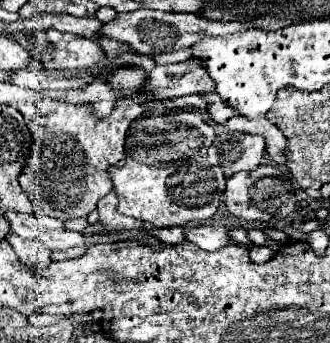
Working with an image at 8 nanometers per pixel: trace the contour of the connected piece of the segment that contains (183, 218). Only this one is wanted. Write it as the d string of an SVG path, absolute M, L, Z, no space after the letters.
M157 107L137 117L137 121L133 121L127 131L125 165L109 169L109 177L113 181L113 189L119 201L117 211L123 215L153 223L153 227L157 229L211 219L217 213L223 201L223 191L225 191L223 171L217 167L213 169L207 163L207 147L213 141L215 141L215 129L197 111L185 111L185 109L169 111L165 107Z

